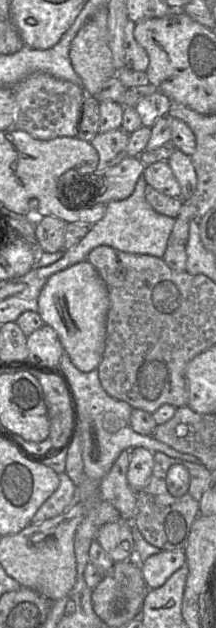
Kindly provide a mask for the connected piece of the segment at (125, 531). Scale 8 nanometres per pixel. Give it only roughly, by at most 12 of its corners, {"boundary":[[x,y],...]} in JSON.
{"boundary":[[132,521],[102,525],[96,540],[114,562],[134,551]]}

